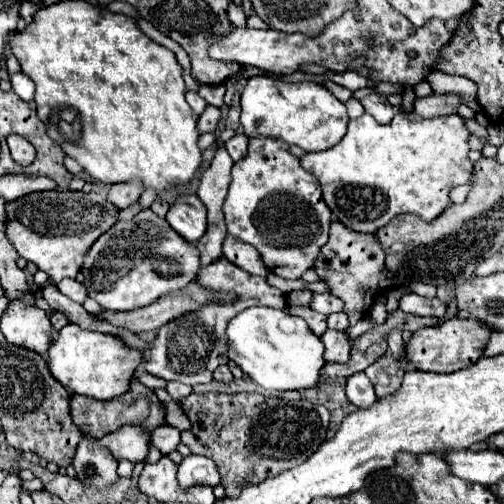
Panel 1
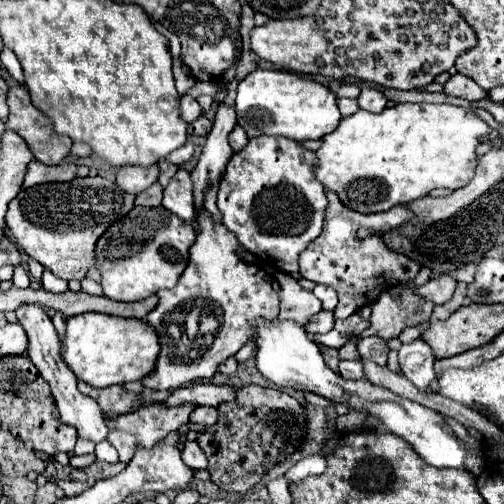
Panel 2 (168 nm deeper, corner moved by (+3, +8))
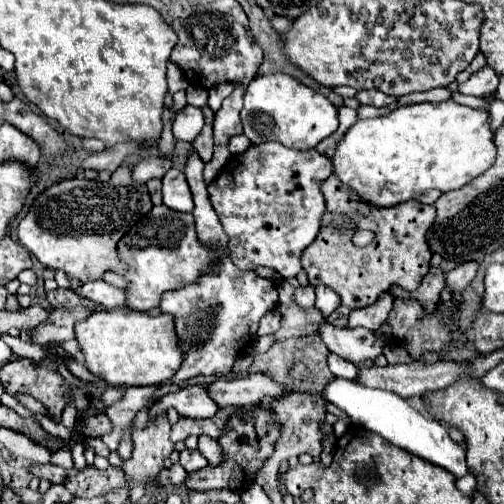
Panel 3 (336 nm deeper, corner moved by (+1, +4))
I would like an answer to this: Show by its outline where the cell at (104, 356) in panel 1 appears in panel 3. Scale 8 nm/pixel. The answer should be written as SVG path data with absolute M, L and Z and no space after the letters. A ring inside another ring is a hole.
M96 310L76 324L84 366L110 386L156 386L168 382L180 368L182 354L170 314L142 314L134 310Z

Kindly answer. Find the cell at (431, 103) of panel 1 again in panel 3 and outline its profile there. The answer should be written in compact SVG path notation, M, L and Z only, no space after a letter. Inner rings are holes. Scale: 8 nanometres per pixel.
M486 66L482 68L480 72L476 72L474 76L470 76L470 80L466 80L464 84L458 86L458 92L460 94L472 94L472 96L490 96L496 92L496 86L498 86L498 76L496 72Z

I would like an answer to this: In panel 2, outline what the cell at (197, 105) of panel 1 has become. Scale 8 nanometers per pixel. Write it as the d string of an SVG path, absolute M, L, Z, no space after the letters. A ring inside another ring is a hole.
M184 96L182 102L180 102L180 116L182 116L182 120L186 124L192 124L200 114L202 114L200 104L192 96Z

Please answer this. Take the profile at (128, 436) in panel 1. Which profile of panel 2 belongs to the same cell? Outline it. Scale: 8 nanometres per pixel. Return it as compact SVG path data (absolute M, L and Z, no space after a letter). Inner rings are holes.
M152 404L132 414L118 416L116 420L110 420L108 426L136 434L138 444L142 444L144 448L152 448L154 444L158 444L158 440L166 438L166 434L186 424L194 408L196 404L180 404L180 406Z

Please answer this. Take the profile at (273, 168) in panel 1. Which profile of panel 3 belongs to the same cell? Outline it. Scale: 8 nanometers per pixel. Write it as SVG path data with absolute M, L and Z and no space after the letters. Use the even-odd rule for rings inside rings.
M280 142L252 144L244 154L230 156L226 166L220 170L216 180L208 186L210 202L228 234L232 262L238 268L256 270L258 266L270 266L284 278L296 276L302 270L302 252L308 248L320 232L326 202L320 192L320 184L332 174L332 164L326 156L312 150L288 148Z

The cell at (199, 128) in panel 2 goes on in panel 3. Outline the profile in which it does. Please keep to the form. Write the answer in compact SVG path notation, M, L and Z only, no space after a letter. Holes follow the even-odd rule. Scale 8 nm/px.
M204 126L202 132L196 136L196 140L192 142L194 150L198 152L198 156L208 162L212 158L212 148L214 148L214 140L212 140L212 126Z

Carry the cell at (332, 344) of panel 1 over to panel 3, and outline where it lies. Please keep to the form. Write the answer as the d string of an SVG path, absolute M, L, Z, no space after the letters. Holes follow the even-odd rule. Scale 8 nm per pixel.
M386 292L380 296L380 300L376 300L376 304L350 312L348 328L362 326L362 328L376 332L384 324L384 320L388 318L388 312L392 310L392 302L394 302L394 298L390 296L390 292Z

